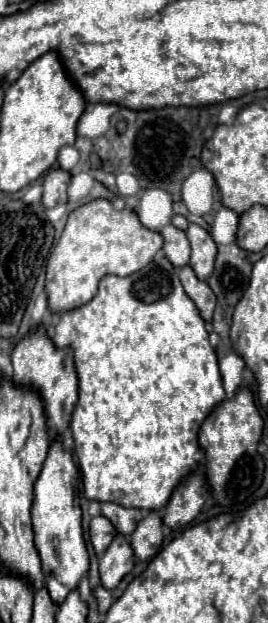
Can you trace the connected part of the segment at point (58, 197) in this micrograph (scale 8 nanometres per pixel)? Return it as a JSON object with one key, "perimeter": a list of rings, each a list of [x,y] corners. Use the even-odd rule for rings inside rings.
{"perimeter":[[[51,168],[43,178],[43,206],[53,208],[67,202],[67,186],[71,174],[61,168]]]}

